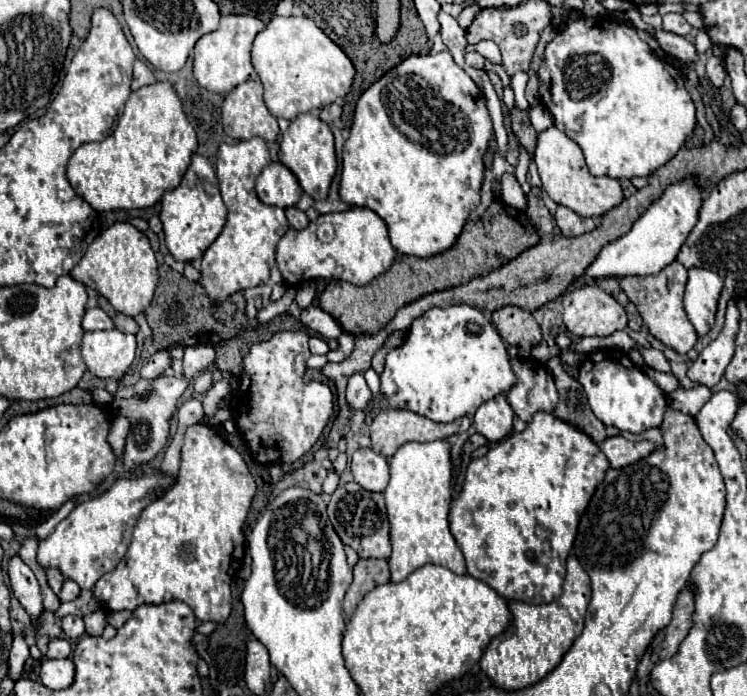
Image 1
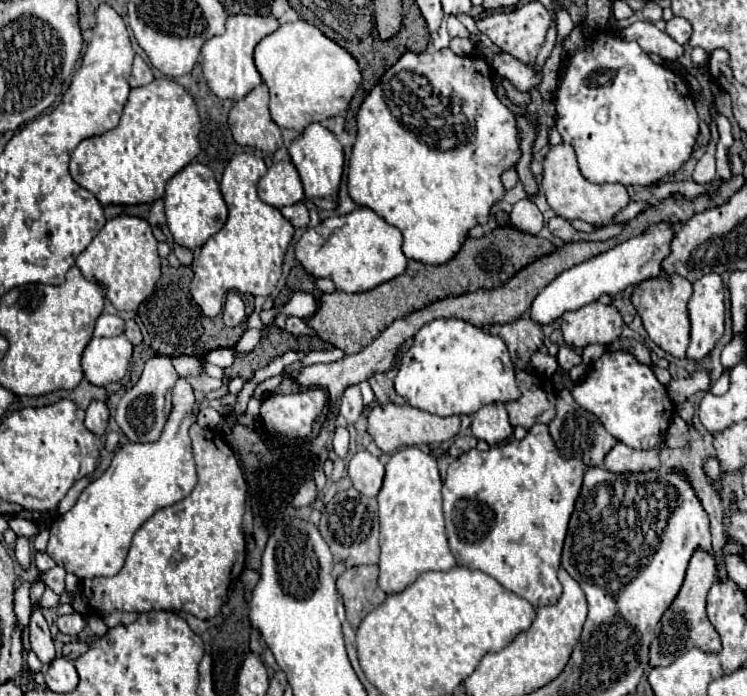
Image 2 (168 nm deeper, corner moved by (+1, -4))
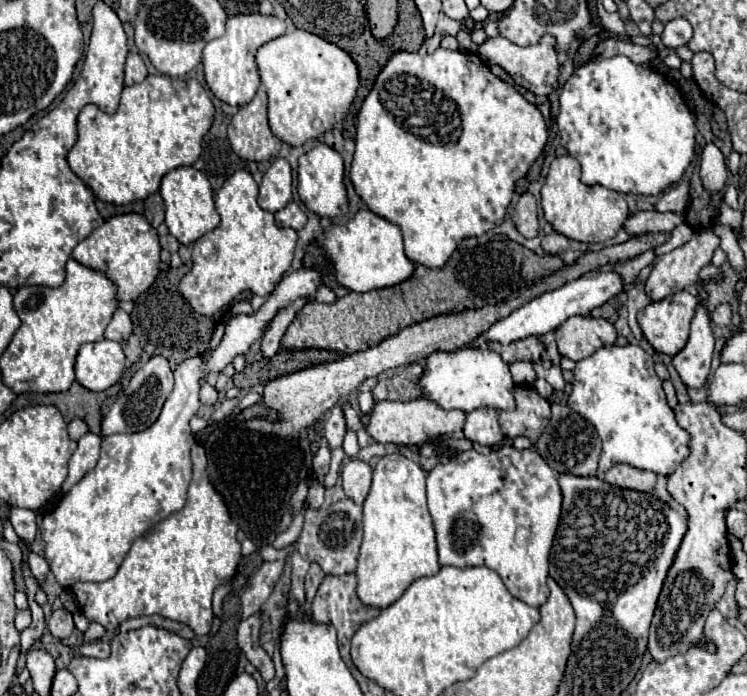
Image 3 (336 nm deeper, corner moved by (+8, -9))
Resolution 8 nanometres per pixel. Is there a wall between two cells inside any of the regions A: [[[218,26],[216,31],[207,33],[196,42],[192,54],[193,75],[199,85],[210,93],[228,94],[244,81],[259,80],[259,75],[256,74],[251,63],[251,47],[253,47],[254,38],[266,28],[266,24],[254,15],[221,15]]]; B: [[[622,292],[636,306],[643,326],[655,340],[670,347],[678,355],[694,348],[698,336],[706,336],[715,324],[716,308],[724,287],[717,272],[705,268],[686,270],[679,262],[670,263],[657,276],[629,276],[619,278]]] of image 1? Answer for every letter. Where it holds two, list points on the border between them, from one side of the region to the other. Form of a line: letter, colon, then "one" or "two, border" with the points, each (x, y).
A: one
B: two, border (688, 270), (682, 306), (694, 330), (699, 335)

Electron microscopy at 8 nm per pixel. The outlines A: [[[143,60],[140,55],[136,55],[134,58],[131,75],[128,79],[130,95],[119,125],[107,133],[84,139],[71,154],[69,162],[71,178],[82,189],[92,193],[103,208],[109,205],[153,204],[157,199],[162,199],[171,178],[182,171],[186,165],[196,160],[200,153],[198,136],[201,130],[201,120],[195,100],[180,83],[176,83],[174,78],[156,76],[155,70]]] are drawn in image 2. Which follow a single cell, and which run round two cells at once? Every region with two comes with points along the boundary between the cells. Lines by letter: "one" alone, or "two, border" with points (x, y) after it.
A: two, border (155, 75), (147, 84), (130, 88)

